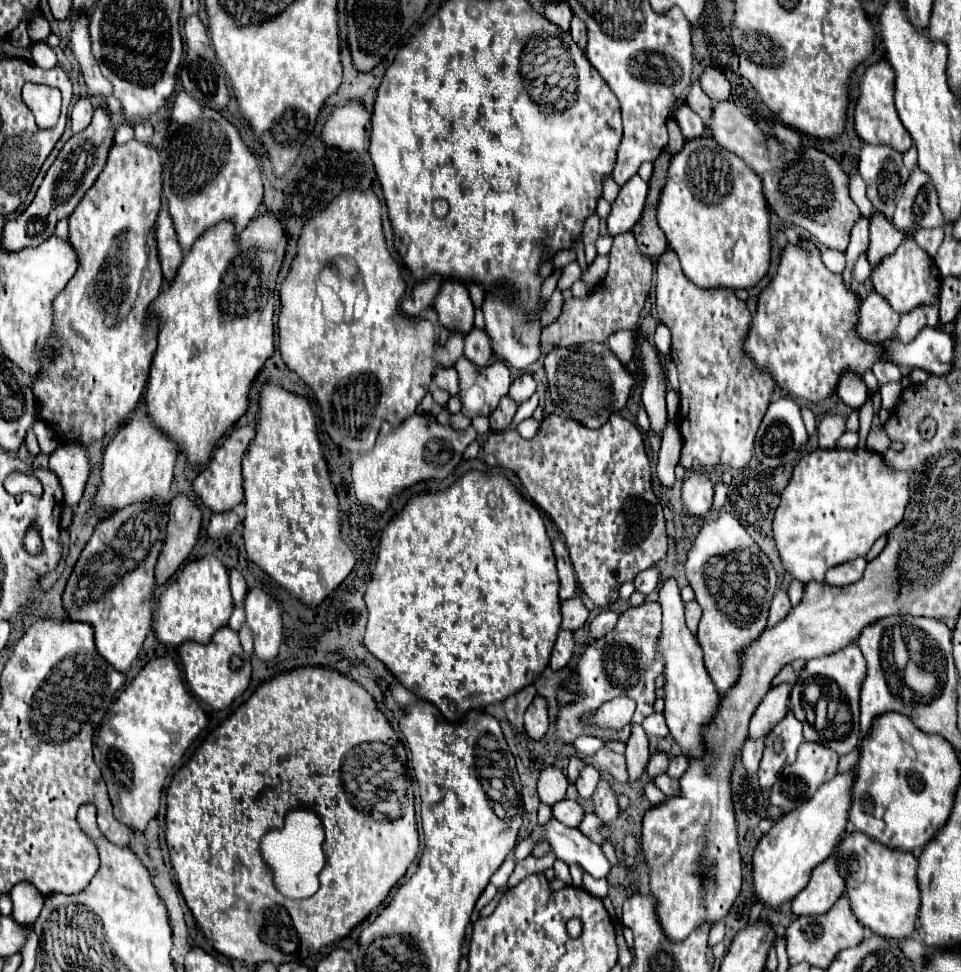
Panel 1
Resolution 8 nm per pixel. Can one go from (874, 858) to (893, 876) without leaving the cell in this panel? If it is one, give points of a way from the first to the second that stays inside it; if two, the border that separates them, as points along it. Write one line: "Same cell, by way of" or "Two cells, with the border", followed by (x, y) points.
Same cell, by way of (885, 867)

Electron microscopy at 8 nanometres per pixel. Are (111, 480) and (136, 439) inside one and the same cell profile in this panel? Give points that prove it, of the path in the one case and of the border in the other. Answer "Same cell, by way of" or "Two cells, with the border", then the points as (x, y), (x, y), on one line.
Same cell, by way of (119, 459)

